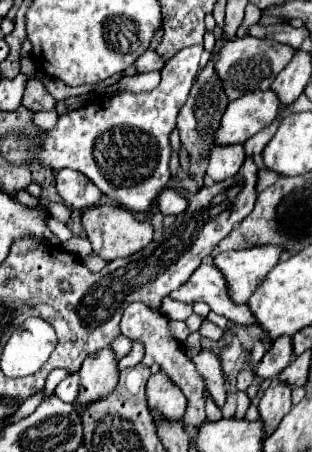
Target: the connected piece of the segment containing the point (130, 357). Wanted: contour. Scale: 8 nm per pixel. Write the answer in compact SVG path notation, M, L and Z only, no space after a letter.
M132 341L132 350L118 363L119 372L131 366L135 366L142 361L144 356L144 347L138 341Z

